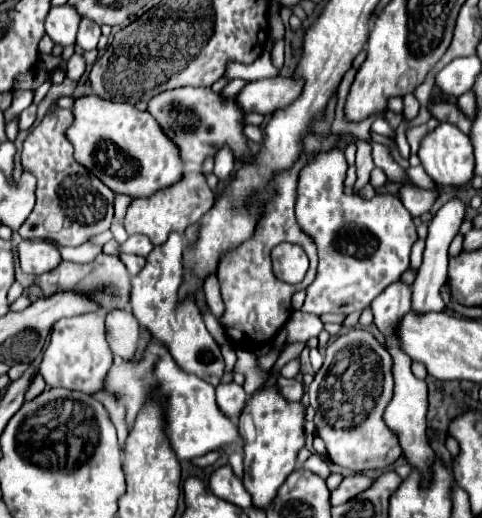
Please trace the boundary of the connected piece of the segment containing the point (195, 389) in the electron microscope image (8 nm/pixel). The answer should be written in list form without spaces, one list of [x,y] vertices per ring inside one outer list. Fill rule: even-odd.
[[[149,342],[143,360],[135,362],[121,362],[111,368],[111,374],[107,378],[107,390],[121,394],[123,404],[127,408],[127,422],[129,428],[135,422],[135,414],[143,406],[149,390],[159,390],[163,396],[167,396],[167,436],[171,440],[171,446],[177,452],[179,460],[191,460],[195,456],[205,456],[209,452],[225,452],[233,446],[243,448],[243,440],[237,432],[237,426],[231,418],[227,418],[217,402],[215,402],[215,388],[201,378],[195,378],[191,374],[183,374],[175,362],[171,362],[171,354],[167,354],[167,348],[157,342]]]

